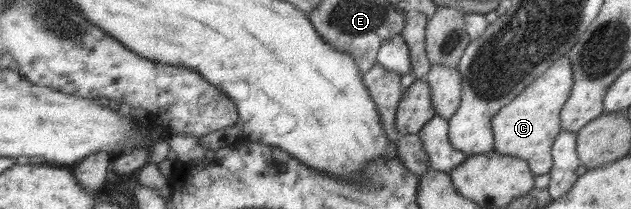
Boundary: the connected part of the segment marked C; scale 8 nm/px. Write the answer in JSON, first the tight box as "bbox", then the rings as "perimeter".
{"bbox":[490,56,572,175],"perimeter":[[[567,56],[557,58],[515,99],[501,107],[490,120],[494,138],[493,151],[498,154],[522,159],[529,171],[536,175],[549,173],[552,166],[550,148],[555,137],[560,133],[560,108],[567,101],[572,90],[571,64]]]}

